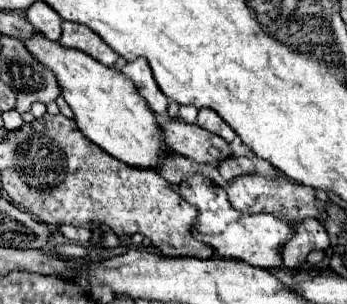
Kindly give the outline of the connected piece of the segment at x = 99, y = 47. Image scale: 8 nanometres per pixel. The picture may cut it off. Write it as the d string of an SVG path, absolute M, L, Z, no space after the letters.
M64 22L62 36L58 42L66 48L76 48L90 54L104 66L114 66L114 62L118 60L118 54L102 38L98 38L98 34L94 34L88 26L82 26L82 24Z

